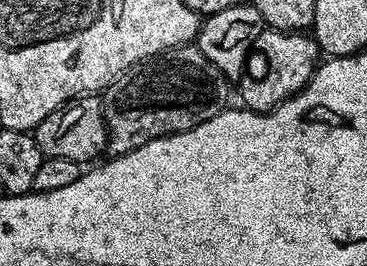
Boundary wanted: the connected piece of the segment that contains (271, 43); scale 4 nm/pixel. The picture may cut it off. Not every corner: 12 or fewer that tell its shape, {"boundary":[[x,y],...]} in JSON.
{"boundary":[[265,27],[238,81],[243,107],[270,112],[301,92],[322,60],[304,32]]}

